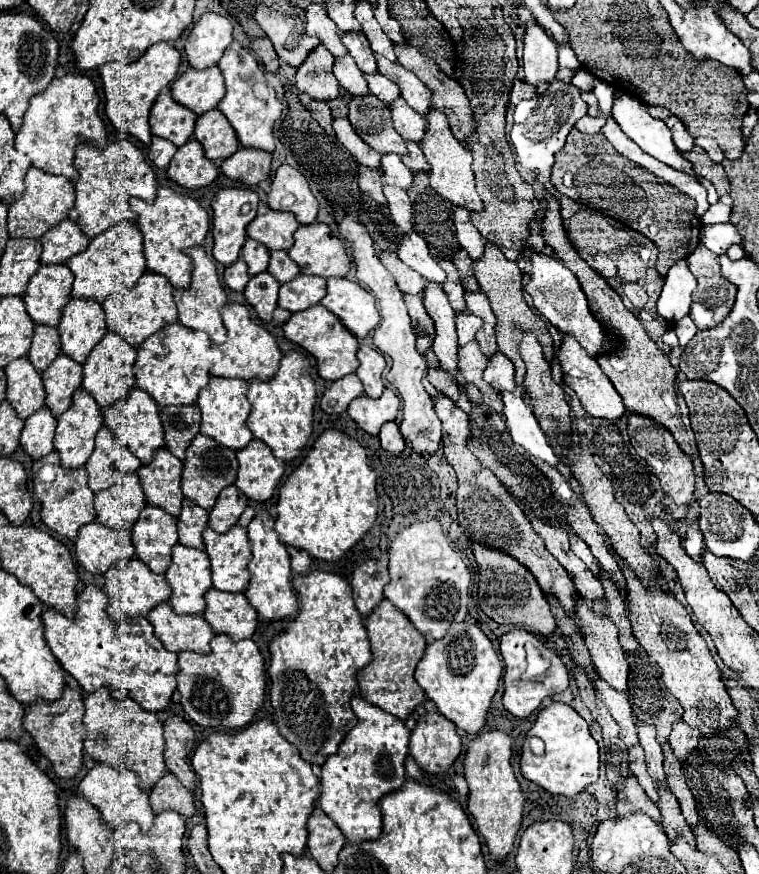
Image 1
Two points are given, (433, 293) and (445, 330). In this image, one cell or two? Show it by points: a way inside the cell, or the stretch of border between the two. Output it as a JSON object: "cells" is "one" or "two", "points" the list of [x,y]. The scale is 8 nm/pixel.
{"cells":"one","points":[[441,312]]}

